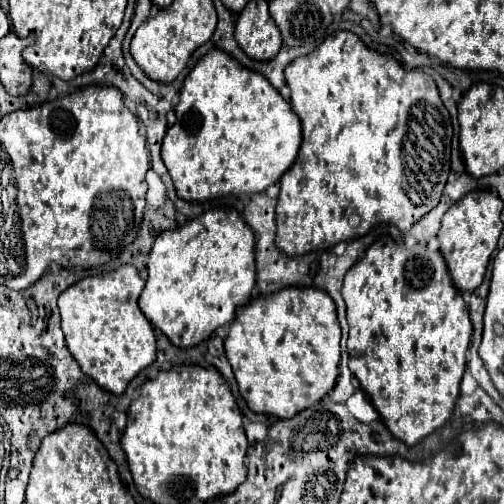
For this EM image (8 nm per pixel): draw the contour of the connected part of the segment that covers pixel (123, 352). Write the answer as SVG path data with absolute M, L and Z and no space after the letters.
M121 266L113 272L83 278L77 284L69 286L59 296L59 310L61 310L61 330L67 338L67 348L73 358L79 362L81 370L93 378L101 388L113 394L123 394L127 384L155 360L155 330L151 322L139 310L139 294L145 286L145 280L139 276L135 266Z

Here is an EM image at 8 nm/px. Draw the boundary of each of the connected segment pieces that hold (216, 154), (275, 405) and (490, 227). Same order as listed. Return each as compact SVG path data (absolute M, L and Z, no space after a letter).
M223 50L207 52L187 74L175 114L177 122L165 134L161 158L173 178L179 198L189 202L221 198L227 194L239 196L265 192L267 186L279 182L279 178L293 166L301 146L301 120L291 110L289 102L283 100L261 74L243 68Z
M283 288L269 298L253 300L237 310L225 338L225 354L233 366L239 392L253 412L273 414L277 418L291 418L319 402L337 382L339 376L339 340L341 326L335 314L331 296L317 288Z
M475 190L475 192L467 194L467 196L463 196L443 216L437 240L441 244L441 254L443 254L445 262L447 262L453 284L461 292L473 292L483 282L489 258L491 258L493 250L497 248L497 240L499 240L499 234L503 230L501 208L503 208L501 198L497 198L497 196L489 194L489 192Z

